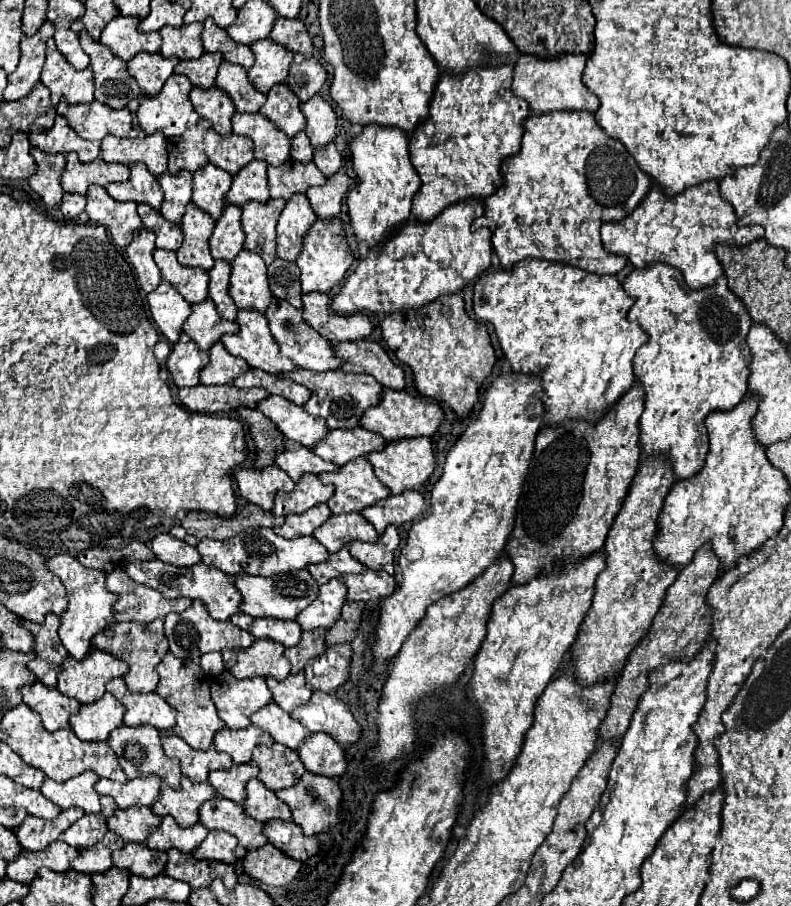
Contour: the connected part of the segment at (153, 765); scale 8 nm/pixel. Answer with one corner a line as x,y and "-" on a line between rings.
118,726
110,732
108,746
116,752
118,762
128,778
158,774
162,768
160,732
154,726

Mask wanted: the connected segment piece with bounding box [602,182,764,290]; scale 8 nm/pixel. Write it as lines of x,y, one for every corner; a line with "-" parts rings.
702,182
686,192
666,200
658,186
652,186
646,198
630,216
620,222
606,222
602,226
602,244
610,254
626,256
634,268
646,268
652,262
666,262
676,266
690,290
712,288
724,270
716,258
718,244
748,246
762,238
762,226
738,226
734,208
720,198
718,182

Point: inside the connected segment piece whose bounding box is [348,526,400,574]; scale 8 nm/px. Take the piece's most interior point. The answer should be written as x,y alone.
379,555

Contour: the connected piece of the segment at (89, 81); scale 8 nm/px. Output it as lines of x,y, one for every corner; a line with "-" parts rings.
52,38
46,44
46,64
40,80
50,88
54,106
60,102
60,98
66,98
70,104
94,100
92,70
74,70
72,64
68,64
68,60
58,52

